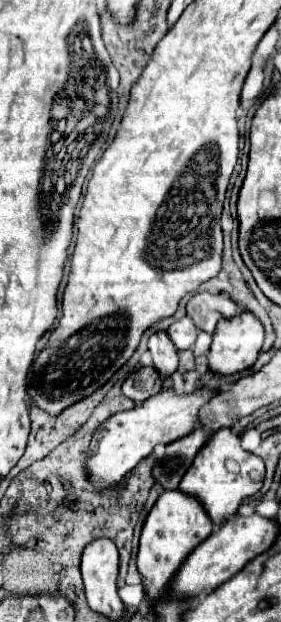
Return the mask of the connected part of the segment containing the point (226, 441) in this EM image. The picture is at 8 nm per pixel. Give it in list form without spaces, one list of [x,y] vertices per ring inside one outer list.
[[[221,428],[219,432],[211,434],[207,446],[201,448],[199,456],[195,456],[187,476],[183,476],[179,490],[189,494],[201,502],[207,516],[213,524],[221,524],[223,520],[237,514],[241,502],[253,494],[257,494],[265,480],[265,464],[259,456],[245,452],[241,448],[239,436],[233,434],[229,428]]]

